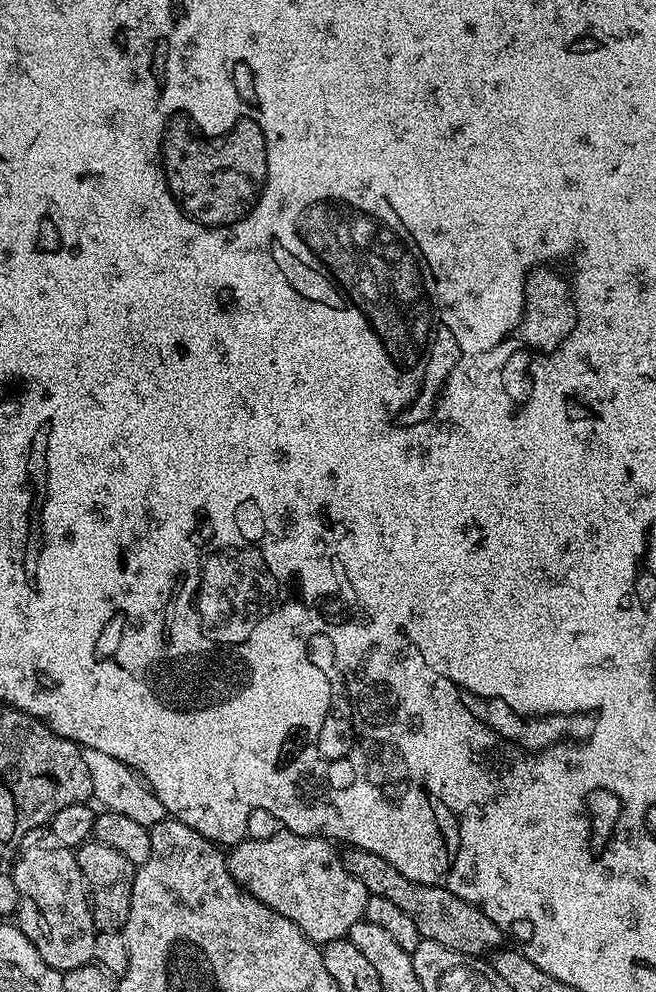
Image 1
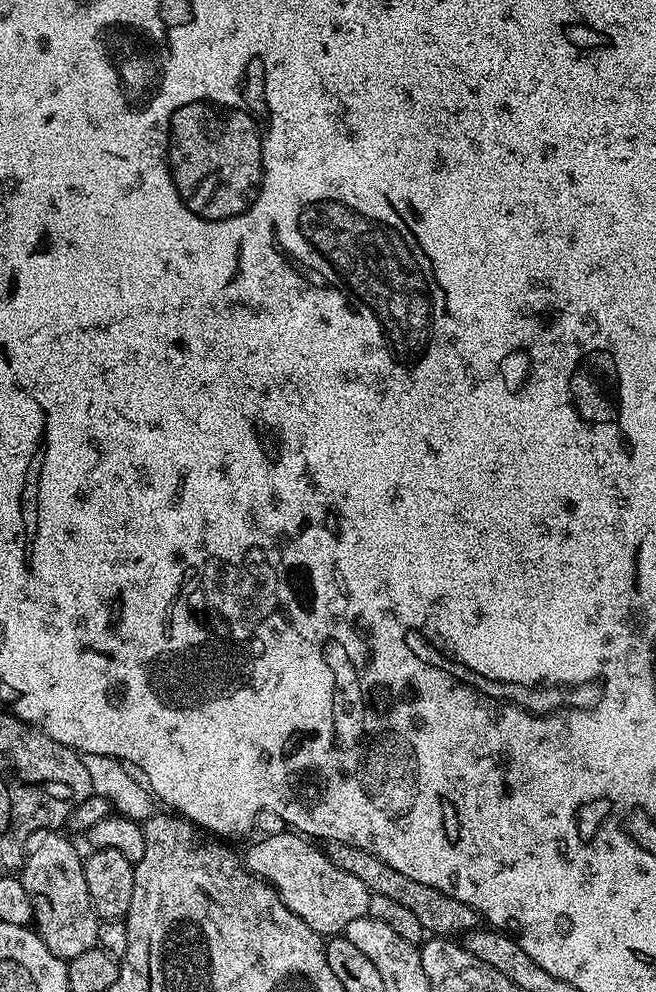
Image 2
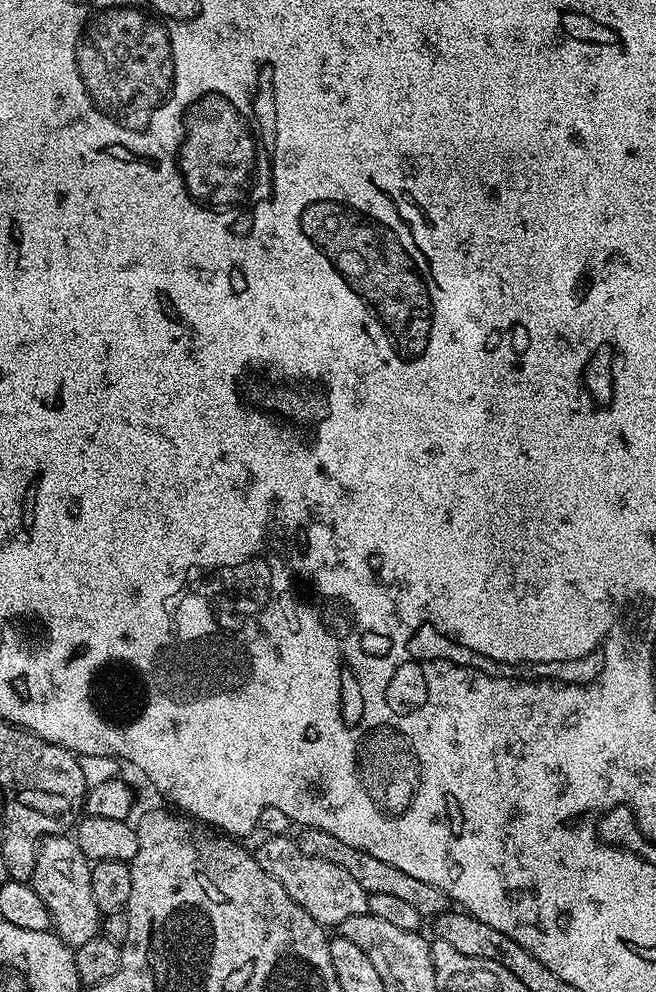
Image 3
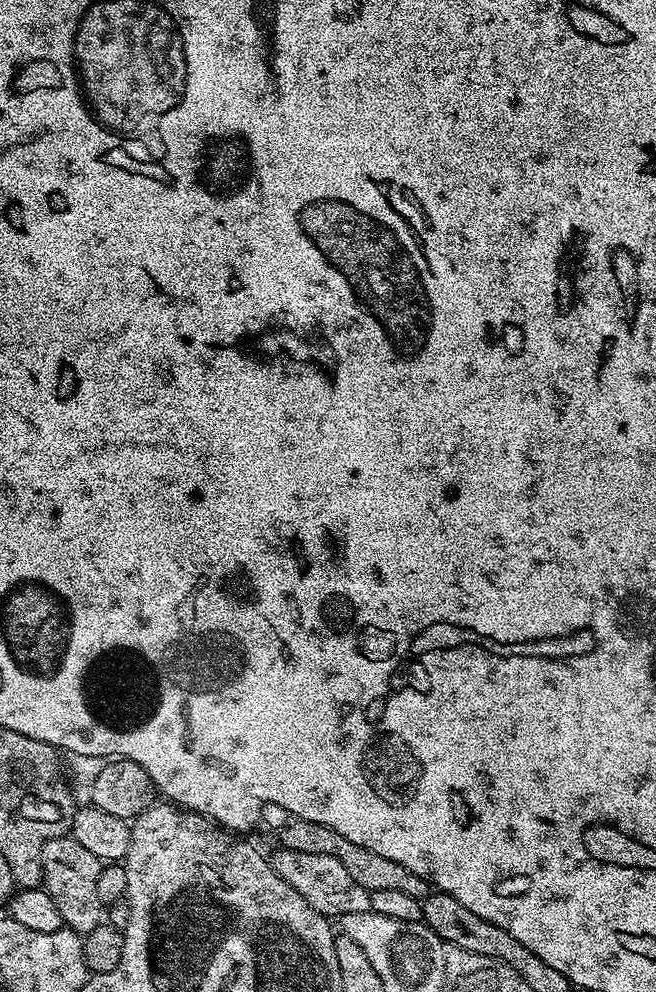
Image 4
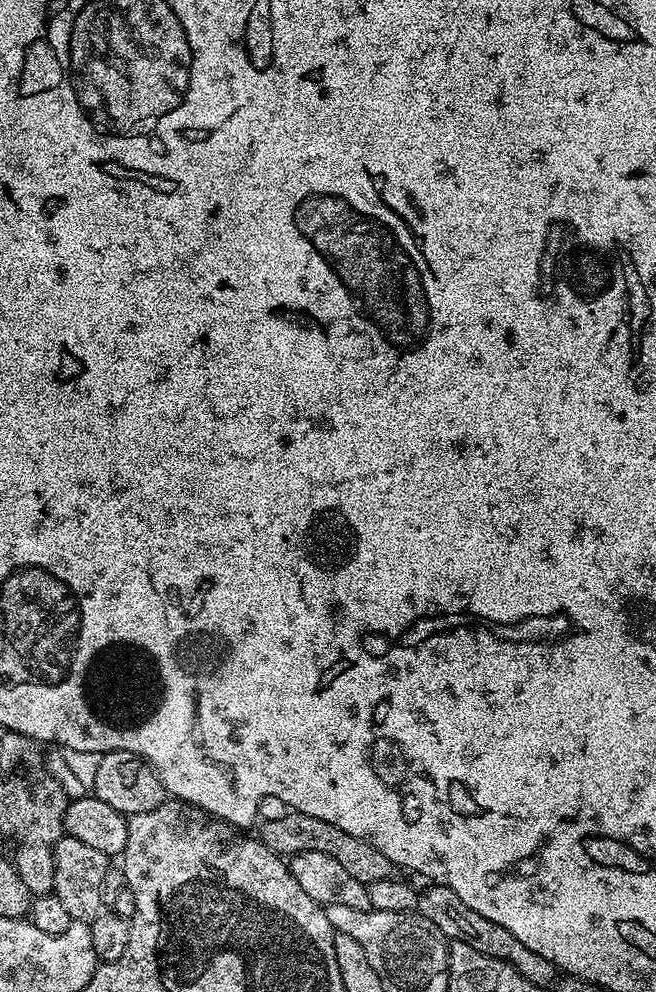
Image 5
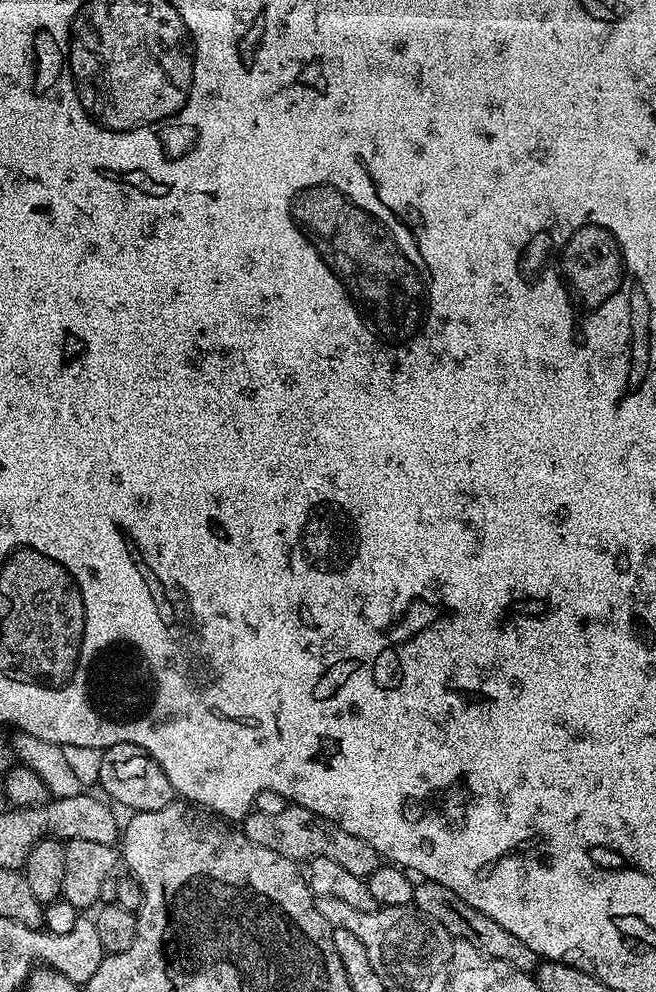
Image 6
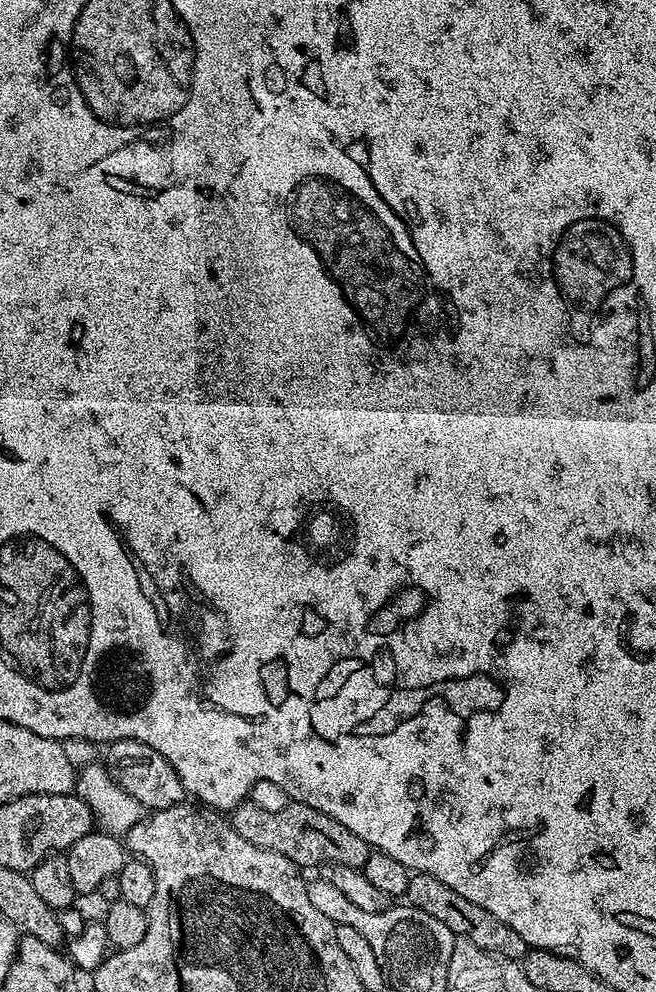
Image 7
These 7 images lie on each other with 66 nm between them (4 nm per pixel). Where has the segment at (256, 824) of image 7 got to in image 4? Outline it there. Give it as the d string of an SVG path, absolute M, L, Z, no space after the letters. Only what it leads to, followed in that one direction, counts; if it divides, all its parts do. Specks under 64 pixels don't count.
M289 819L285 828L279 829L279 843L290 850L302 850L302 854L330 854L330 858L338 858L342 862L350 878L358 882L370 893L374 890L399 890L401 894L410 894L410 898L423 901L429 895L430 885L423 876L414 874L406 866L398 866L390 858L382 858L382 854L374 854L374 850L366 850L366 846L358 846L350 842L350 838L342 838L338 830L330 830L330 826L322 826L318 822L306 822L305 820Z

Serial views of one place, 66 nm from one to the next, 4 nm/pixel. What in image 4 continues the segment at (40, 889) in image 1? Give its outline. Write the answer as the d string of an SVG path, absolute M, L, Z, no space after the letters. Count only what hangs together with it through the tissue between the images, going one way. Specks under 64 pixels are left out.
M66 835L46 842L42 850L42 862L44 863L42 887L50 894L50 898L54 898L65 925L73 932L81 934L99 926L106 916L106 906L98 898L98 874L102 861L94 854L90 854L90 850L82 846L82 842L73 840L71 835Z

